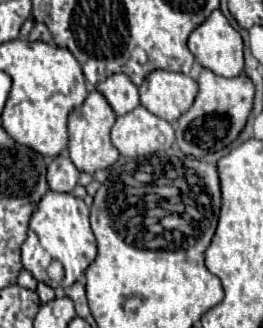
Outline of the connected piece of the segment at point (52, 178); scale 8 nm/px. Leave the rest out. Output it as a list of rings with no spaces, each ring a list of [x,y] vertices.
[[[67,153],[55,157],[47,169],[47,181],[49,189],[55,193],[71,193],[77,185],[79,171],[67,157]]]

